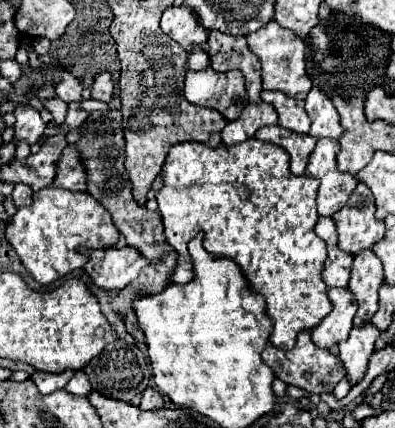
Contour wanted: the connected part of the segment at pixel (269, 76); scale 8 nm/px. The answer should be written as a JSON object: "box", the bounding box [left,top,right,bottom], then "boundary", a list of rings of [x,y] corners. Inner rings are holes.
{"box":[247,22,311,100],"boundary":[[[267,22],[261,30],[247,36],[251,52],[261,60],[261,74],[263,74],[263,90],[279,90],[285,92],[291,98],[305,100],[311,90],[311,80],[305,72],[305,54],[307,54],[307,42],[301,42],[301,38],[293,38],[287,30],[281,30],[277,22]]]}

